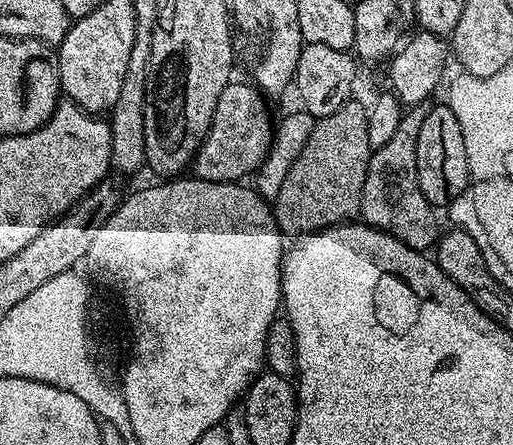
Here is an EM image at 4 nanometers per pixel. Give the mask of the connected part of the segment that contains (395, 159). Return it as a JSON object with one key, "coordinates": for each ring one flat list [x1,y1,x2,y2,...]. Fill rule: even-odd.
{"coordinates":[[432,99,422,100,411,106,404,114,396,132,388,139,384,147,376,149,370,156,369,169,365,175,362,192,361,218,367,225,382,229,394,238,400,239,406,246,418,252,431,250,439,240,437,210,427,201,419,185,416,171,416,144,420,128,434,109]]}

